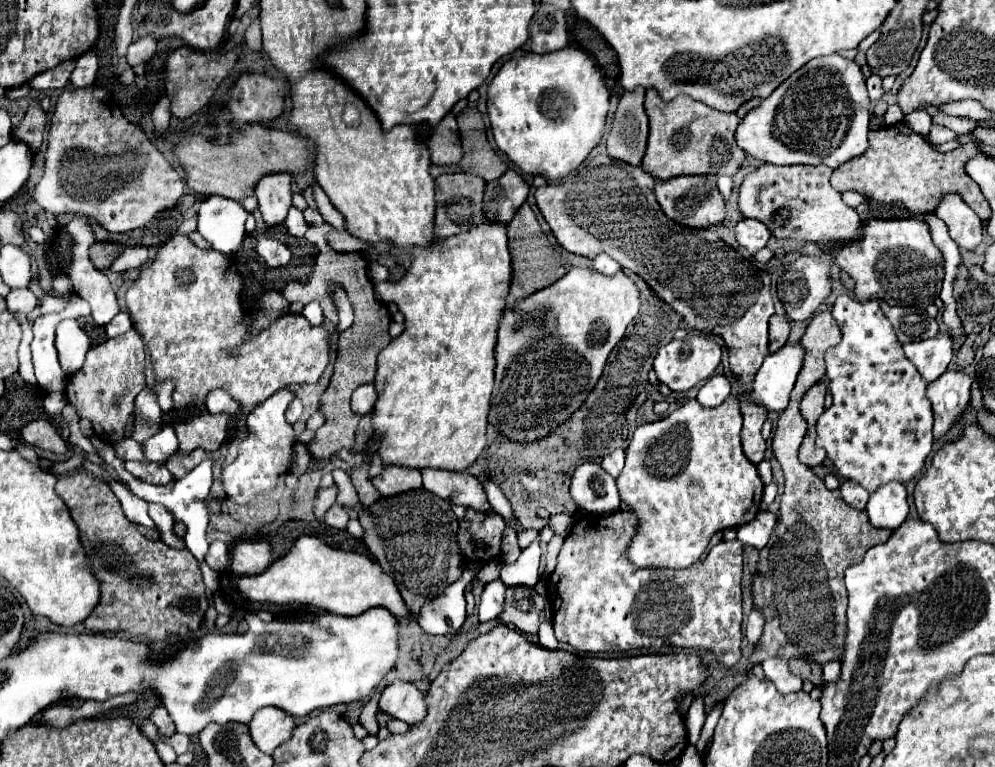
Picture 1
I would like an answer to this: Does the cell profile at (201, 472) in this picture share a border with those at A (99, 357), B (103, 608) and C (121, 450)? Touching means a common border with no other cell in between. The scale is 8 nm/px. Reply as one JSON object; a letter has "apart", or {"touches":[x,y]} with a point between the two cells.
{"A":{"touches":[102,439]},"B":{"touches":[192,554]},"C":{"touches":[116,454]}}

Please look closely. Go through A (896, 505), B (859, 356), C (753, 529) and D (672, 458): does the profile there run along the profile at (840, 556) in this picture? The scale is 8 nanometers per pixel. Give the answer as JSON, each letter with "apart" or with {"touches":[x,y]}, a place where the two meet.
{"A":{"touches":[873,525]},"B":{"touches":[836,344]},"C":{"touches":[770,533]},"D":{"touches":[796,376]}}

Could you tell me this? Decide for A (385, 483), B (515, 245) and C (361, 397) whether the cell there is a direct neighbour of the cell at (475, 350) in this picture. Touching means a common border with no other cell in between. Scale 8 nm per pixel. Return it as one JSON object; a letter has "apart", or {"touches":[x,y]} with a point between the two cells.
{"A":{"touches":[403,466]},"B":{"touches":[511,265]},"C":{"touches":[376,397]}}

